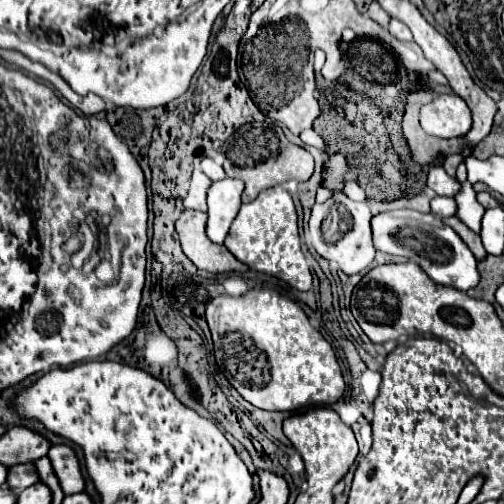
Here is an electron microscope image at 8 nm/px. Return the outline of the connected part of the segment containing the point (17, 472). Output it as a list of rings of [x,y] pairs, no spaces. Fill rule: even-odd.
[[[15,465],[15,469],[7,471],[7,487],[13,493],[19,493],[31,485],[37,483],[37,473],[35,473],[35,465]]]

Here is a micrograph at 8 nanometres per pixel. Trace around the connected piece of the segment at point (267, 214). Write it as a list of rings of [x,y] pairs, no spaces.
[[[271,187],[261,191],[255,201],[241,205],[235,221],[231,223],[229,235],[225,237],[225,247],[245,265],[255,271],[273,275],[297,291],[311,289],[311,271],[301,251],[297,213],[291,195],[283,187]]]

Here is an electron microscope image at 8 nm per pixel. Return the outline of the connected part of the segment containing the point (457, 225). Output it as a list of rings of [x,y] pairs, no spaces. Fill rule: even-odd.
[[[447,217],[447,219],[443,219],[443,223],[447,223],[465,243],[467,243],[467,247],[471,249],[471,253],[477,257],[477,259],[483,259],[487,253],[485,253],[485,249],[483,249],[483,245],[481,245],[481,237],[477,235],[477,233],[473,233],[467,225],[463,225],[457,217]]]

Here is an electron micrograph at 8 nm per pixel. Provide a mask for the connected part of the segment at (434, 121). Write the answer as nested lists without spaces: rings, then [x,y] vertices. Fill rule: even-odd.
[[[455,93],[435,95],[433,101],[421,109],[421,127],[425,133],[445,139],[463,137],[471,129],[471,111]]]

